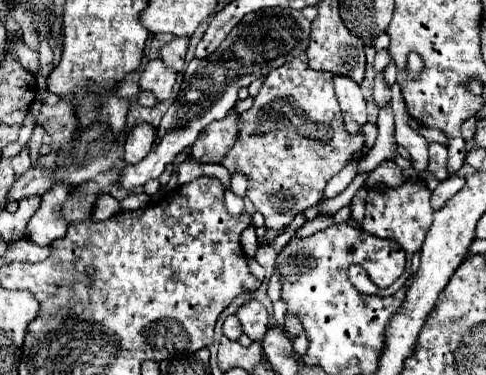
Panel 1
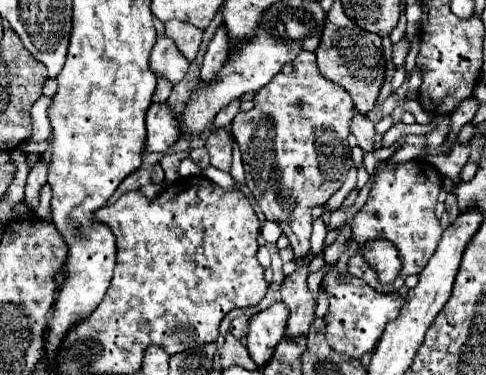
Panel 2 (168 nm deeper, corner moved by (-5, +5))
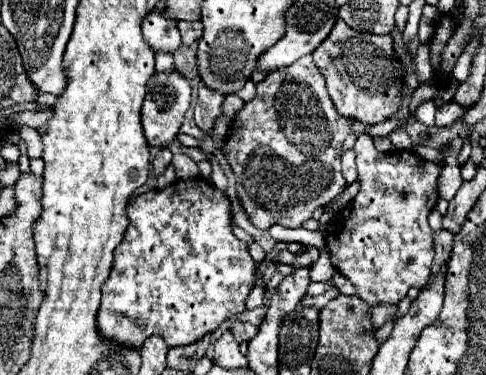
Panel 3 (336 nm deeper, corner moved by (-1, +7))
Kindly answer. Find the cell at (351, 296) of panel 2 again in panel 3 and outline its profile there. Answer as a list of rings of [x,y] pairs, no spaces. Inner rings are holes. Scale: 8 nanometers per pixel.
[[[376,304],[376,308],[370,306],[370,320],[372,320],[372,330],[384,326],[388,320],[398,318],[398,306],[396,304]]]

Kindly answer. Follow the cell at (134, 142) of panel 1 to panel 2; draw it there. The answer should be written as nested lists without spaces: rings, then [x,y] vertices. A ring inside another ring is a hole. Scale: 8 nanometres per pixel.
[[[154,102],[146,114],[146,152],[166,152],[180,140],[180,124],[168,102]]]

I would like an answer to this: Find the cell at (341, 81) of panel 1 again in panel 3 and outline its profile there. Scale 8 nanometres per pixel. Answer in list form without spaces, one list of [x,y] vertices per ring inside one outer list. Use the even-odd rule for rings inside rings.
[[[366,132],[356,138],[354,152],[358,164],[360,192],[348,206],[344,206],[336,214],[336,220],[330,220],[326,230],[326,250],[330,252],[334,268],[354,284],[356,294],[366,304],[396,304],[406,296],[410,286],[422,288],[428,284],[434,260],[434,242],[428,214],[438,202],[438,176],[442,166],[438,162],[424,160],[412,150],[402,150],[402,156],[378,152],[374,146],[374,138]]]

